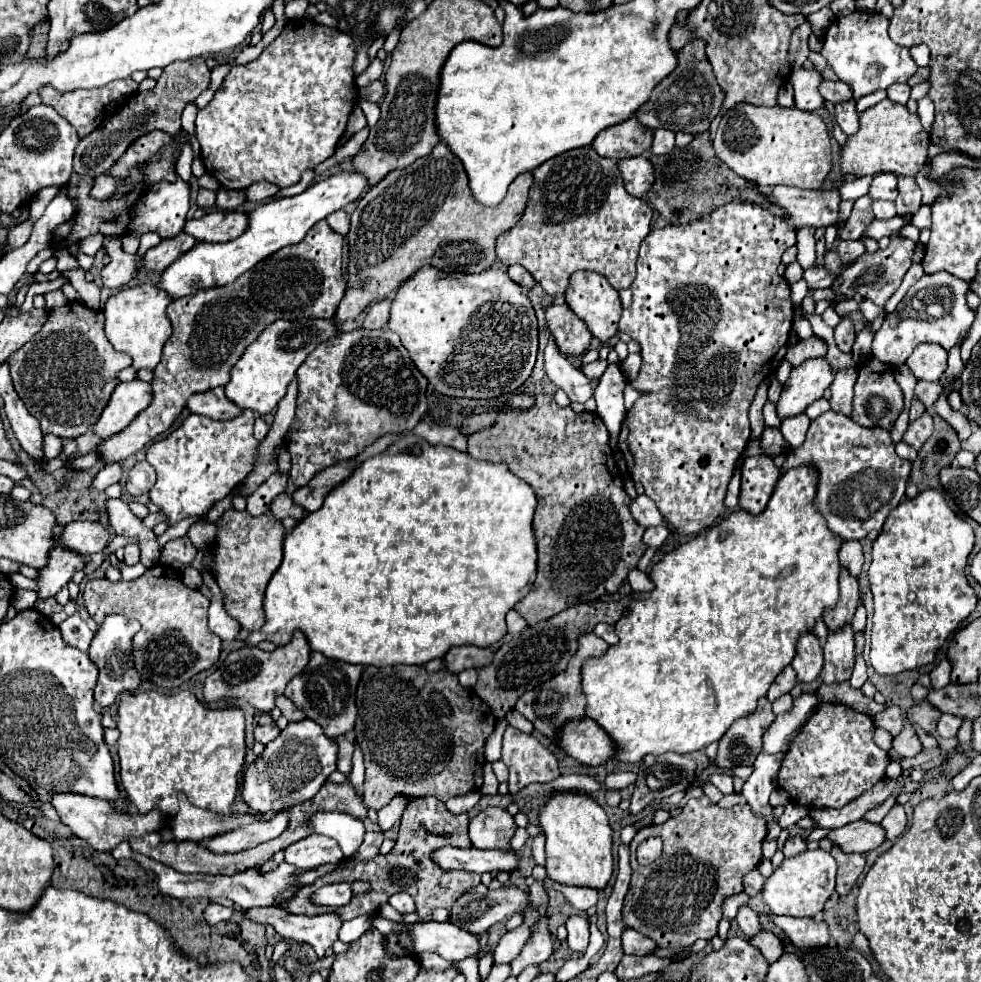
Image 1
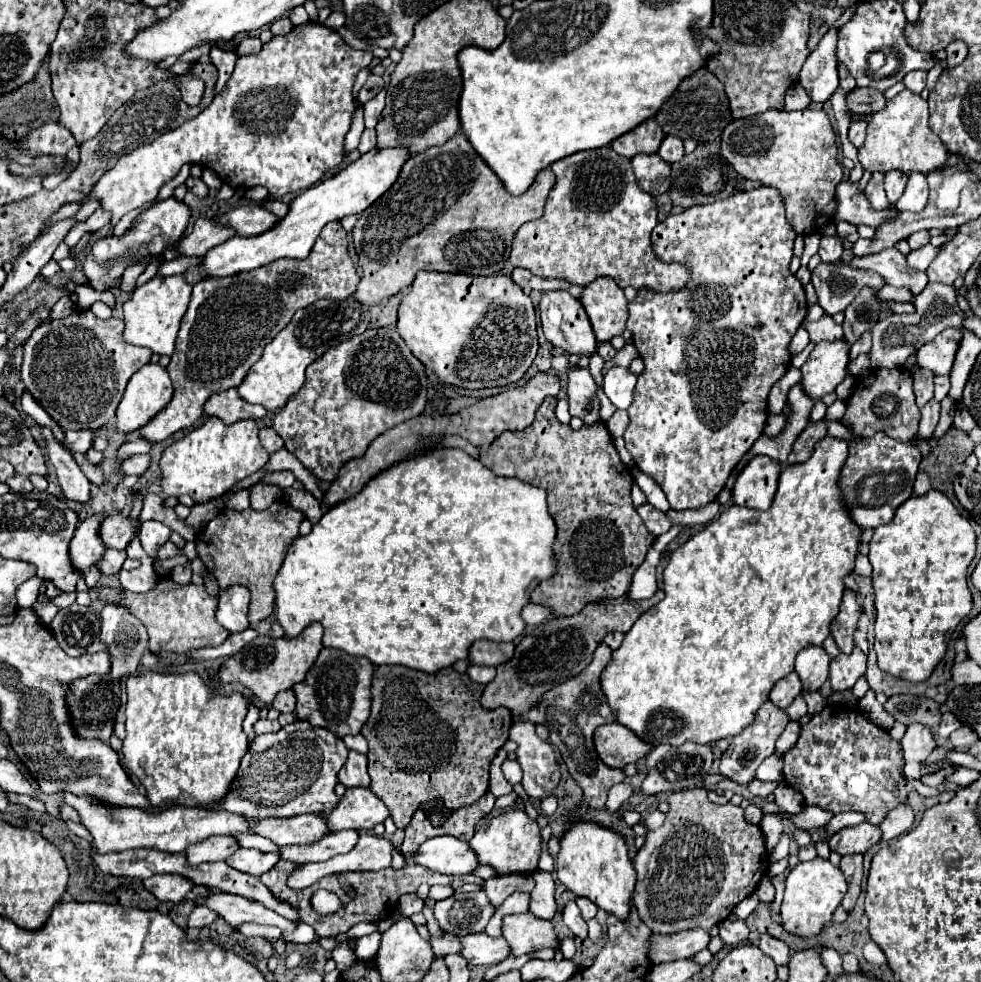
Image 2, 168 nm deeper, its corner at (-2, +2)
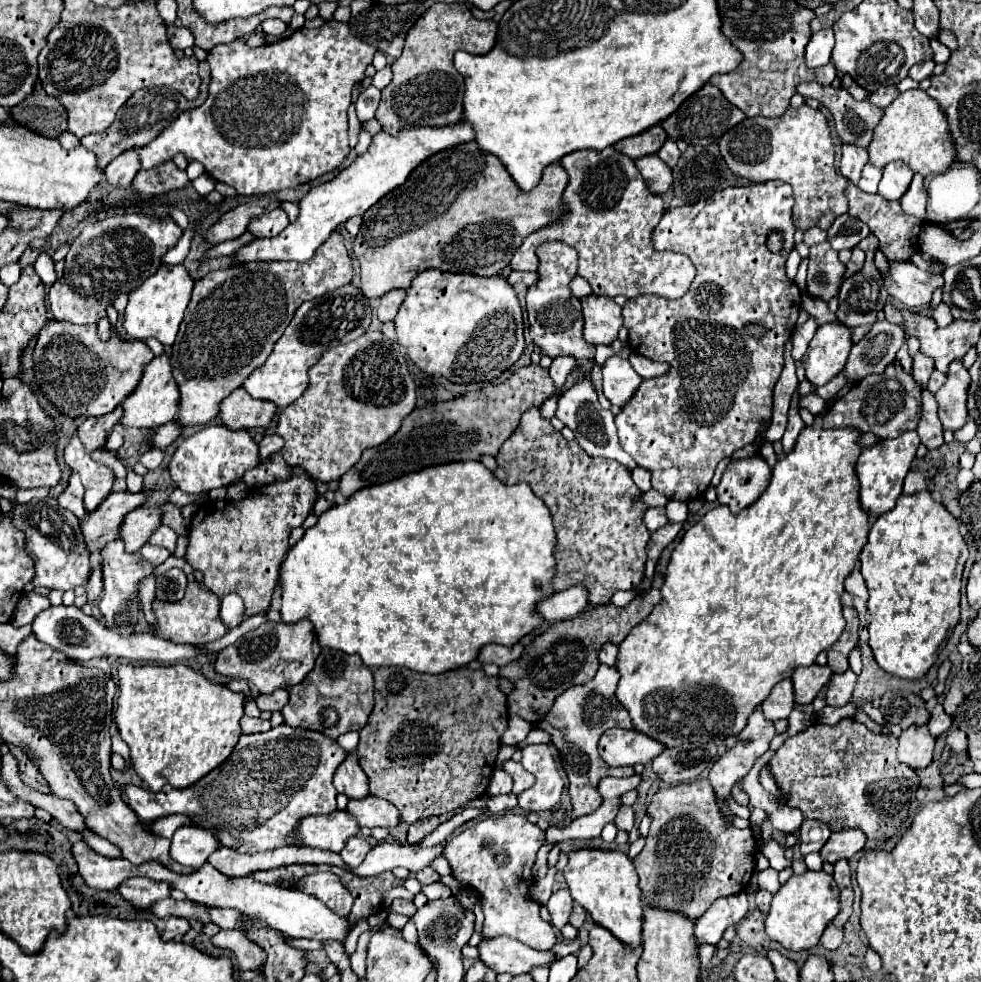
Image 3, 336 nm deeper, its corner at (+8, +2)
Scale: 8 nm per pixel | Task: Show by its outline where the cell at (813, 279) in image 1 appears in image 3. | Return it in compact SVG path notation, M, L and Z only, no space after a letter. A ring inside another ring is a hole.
M889 262L889 274L883 274L889 294L909 310L929 308L931 296L943 286L939 274L919 270L911 262Z

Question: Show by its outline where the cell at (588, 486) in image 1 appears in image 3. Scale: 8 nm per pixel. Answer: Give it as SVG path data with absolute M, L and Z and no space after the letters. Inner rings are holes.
M531 408L521 416L521 424L517 430L503 442L497 454L499 468L495 476L505 484L527 482L535 496L545 500L547 508L553 516L553 526L557 532L557 576L555 590L561 592L567 586L583 582L591 592L591 606L607 604L617 590L633 590L645 578L645 546L649 542L651 532L643 524L643 514L647 512L647 504L641 502L641 490L631 480L631 472L615 460L595 460L587 456L577 440L565 440L561 432L557 432L547 420L539 416L539 408Z

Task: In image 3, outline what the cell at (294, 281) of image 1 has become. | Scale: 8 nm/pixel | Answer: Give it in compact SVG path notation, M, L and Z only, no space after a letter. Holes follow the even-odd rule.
M339 232L331 234L331 238L315 252L315 256L303 264L247 262L227 270L209 272L205 278L197 280L171 352L173 376L179 382L179 390L181 390L181 408L177 414L177 422L181 422L183 426L197 426L213 420L219 414L219 404L233 390L237 390L253 370L257 370L259 366L263 366L263 362L267 362L275 342L279 340L279 336L285 332L291 318L295 316L295 310L303 302L311 298L319 298L349 282L351 282L351 258L347 254L347 248Z

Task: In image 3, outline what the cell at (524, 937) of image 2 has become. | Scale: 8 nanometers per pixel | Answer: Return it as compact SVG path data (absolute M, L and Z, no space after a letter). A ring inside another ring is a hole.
M511 812L489 816L445 842L443 856L451 866L451 876L481 894L485 938L509 936L535 950L551 950L557 942L553 926L539 916L541 906L529 898L529 888L533 886L531 868L543 844L545 832L531 824L525 814Z

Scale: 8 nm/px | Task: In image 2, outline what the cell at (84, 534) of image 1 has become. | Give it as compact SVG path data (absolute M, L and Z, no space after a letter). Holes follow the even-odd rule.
M111 514L107 516L101 526L99 526L99 538L107 548L125 548L129 544L129 540L137 534L137 526L139 522L131 522L129 518L121 516L121 514Z

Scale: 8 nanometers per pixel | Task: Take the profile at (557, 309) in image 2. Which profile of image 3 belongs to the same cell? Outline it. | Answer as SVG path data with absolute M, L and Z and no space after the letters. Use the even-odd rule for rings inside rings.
M545 242L537 248L539 256L539 280L527 290L527 316L529 334L533 342L551 358L573 356L573 358L595 358L595 346L583 338L583 312L581 300L573 296L569 282L577 276L579 256L577 250L563 242Z

